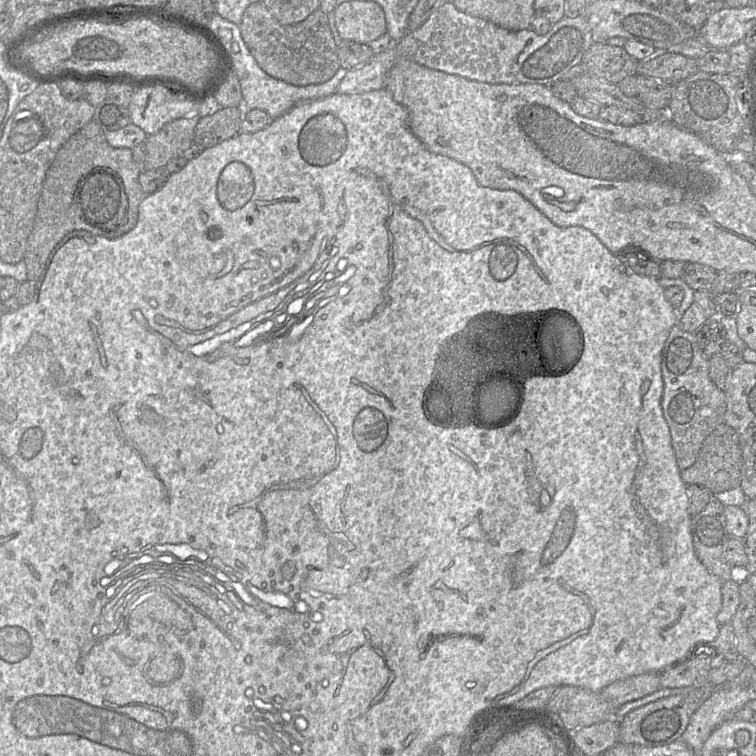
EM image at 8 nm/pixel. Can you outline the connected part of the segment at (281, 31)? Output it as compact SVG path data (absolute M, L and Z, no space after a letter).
M260 3L251 4L239 25L241 37L258 66L270 77L304 87L329 81L340 69L328 16L319 9L304 21L284 26Z

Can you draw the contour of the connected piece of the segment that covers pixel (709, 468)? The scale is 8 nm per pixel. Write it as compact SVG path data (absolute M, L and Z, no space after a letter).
M721 424L704 440L696 462L680 472L686 485L698 485L708 489L713 495L739 488L742 480L743 458L736 431Z

